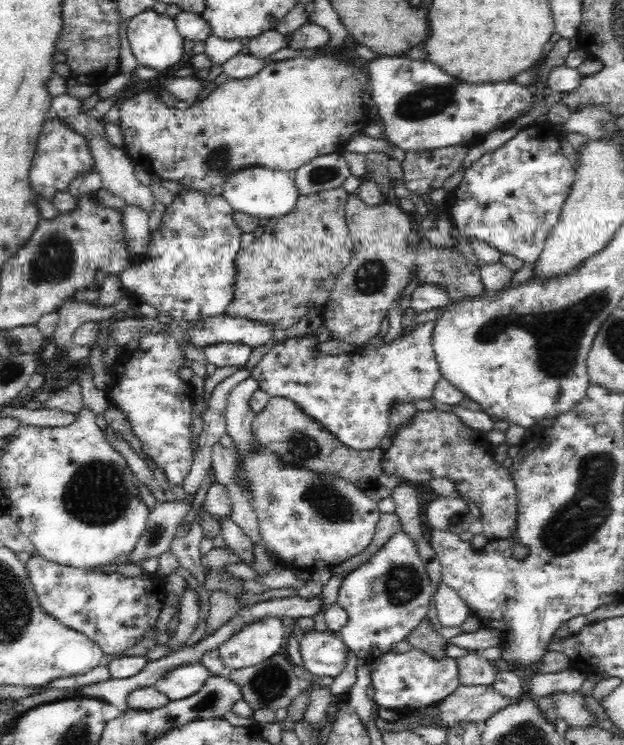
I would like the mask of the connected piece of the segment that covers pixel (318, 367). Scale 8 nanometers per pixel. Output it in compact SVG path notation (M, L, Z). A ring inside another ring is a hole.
M436 320L420 323L406 338L396 338L390 344L382 344L380 337L370 340L368 350L358 348L348 354L338 356L320 356L316 348L314 336L287 339L277 344L263 356L253 368L251 377L259 382L260 388L271 397L282 397L294 401L300 410L329 430L344 446L352 450L378 449L382 438L389 429L390 406L394 402L412 402L433 396L433 388L440 378L441 372L433 346L431 334L434 332Z

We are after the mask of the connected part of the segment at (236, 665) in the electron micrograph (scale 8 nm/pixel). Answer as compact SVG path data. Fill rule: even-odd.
M264 617L241 629L218 648L228 671L256 666L272 658L286 644L283 621L278 617Z

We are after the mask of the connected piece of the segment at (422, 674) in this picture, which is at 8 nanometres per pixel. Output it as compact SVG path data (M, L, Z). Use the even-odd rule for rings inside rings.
M412 649L405 654L387 652L371 662L371 665L371 681L375 688L373 700L376 706L404 715L408 711L441 703L461 685L455 658L434 658L419 649Z

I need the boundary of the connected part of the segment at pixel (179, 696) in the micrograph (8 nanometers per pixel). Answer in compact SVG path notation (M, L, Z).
M201 662L188 663L168 671L154 685L169 700L182 700L196 694L210 675Z

